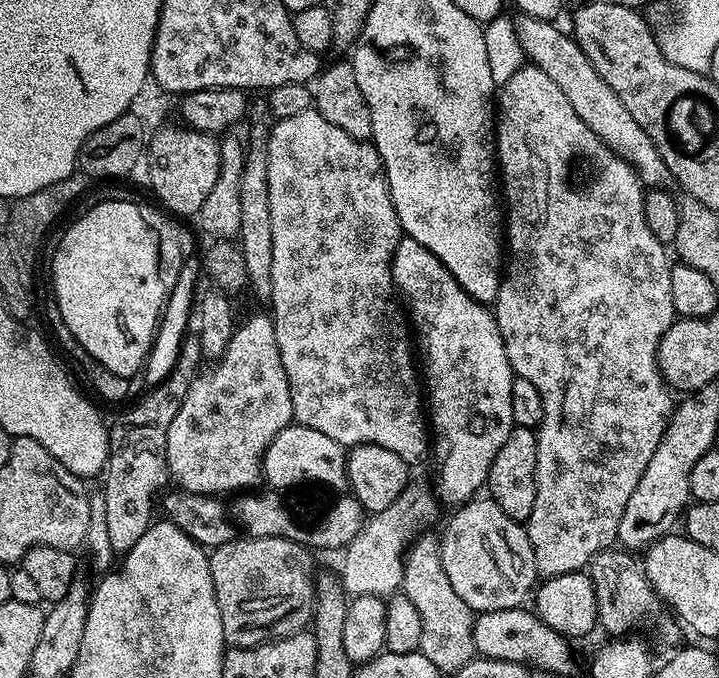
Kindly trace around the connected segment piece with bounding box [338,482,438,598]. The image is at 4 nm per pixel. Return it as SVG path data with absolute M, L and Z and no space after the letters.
M416 482L409 483L403 494L396 499L386 510L369 515L364 527L352 542L343 549L344 565L338 571L338 579L344 586L344 591L349 597L357 596L383 596L392 595L404 582L404 558L410 545L425 531L427 524L436 520L436 504L438 500L431 491L423 492Z

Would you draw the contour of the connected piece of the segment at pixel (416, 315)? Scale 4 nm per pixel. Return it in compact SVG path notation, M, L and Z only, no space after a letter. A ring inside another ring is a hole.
M401 235L392 259L392 282L407 315L410 317L410 324L414 329L415 339L418 341L418 360L422 365L422 384L426 389L426 412L430 417L430 432L434 437L436 460L440 463L440 477L436 480L437 488L434 490L443 503L445 500L446 503L452 504L451 506L459 506L473 499L487 485L490 466L494 462L498 450L502 450L506 438L510 438L514 427L510 414L510 390L512 389L514 373L506 358L506 346L502 342L502 334L498 330L498 322L493 309L487 304L480 304L474 298L470 298L470 294L466 294L466 290L462 290L462 286L458 286L458 282L446 270L446 266L442 266L442 262L438 262L438 258L434 258L434 254L430 254L430 250L426 250L426 246L422 246L422 242L414 242L414 238Z

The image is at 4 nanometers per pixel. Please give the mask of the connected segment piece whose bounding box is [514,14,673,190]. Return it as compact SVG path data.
M523 14L515 17L514 27L525 57L534 67L542 70L542 74L548 75L558 86L558 90L562 90L562 94L566 94L570 106L574 106L574 114L578 114L578 118L582 118L582 122L586 122L586 126L590 126L590 130L598 134L598 138L610 151L636 169L641 184L652 190L667 189L673 183L673 178L666 162L662 162L662 154L654 150L650 134L646 134L646 130L642 130L642 126L634 122L630 110L622 106L622 98L618 98L618 94L614 94L614 90L606 86L598 70L590 66L590 58L582 54L578 42L565 29L563 32L560 28L552 28L556 26L546 26L545 21Z

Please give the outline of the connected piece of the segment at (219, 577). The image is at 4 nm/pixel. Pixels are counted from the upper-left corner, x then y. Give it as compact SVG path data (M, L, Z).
M285 536L233 538L211 549L208 565L214 582L214 598L218 602L218 618L222 618L225 645L253 648L265 643L273 634L291 634L309 627L316 606L316 586L312 576L313 553L308 548L287 540Z

